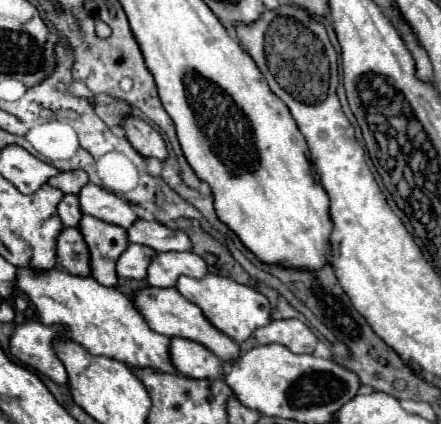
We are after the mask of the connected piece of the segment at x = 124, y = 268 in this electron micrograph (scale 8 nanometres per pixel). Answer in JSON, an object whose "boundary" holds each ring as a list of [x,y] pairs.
{"boundary":[[[129,243],[127,249],[117,259],[117,267],[115,267],[117,275],[127,279],[145,279],[147,263],[151,261],[151,255],[155,255],[151,247]]]}

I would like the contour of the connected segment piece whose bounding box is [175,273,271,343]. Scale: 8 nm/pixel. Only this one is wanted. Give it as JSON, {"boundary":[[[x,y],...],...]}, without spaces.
{"boundary":[[[207,273],[203,279],[195,279],[195,277],[187,277],[187,275],[181,275],[177,279],[177,291],[189,299],[191,303],[195,303],[205,319],[217,327],[221,333],[225,333],[227,337],[235,339],[237,343],[245,341],[251,337],[251,333],[257,329],[257,327],[263,327],[269,323],[269,301],[267,297],[263,297],[261,293],[253,291],[251,287],[247,285],[239,285],[227,277],[219,277],[219,275],[211,275]]]}

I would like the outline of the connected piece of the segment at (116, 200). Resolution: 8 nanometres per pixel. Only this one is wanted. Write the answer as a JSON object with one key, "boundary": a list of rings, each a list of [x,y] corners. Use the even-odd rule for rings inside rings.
{"boundary":[[[87,183],[79,191],[79,205],[83,213],[89,213],[101,221],[107,221],[125,229],[131,227],[131,223],[135,223],[137,219],[137,213],[123,197],[93,183]]]}

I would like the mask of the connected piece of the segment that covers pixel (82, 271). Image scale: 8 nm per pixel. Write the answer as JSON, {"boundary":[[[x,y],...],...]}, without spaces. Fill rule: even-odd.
{"boundary":[[[63,227],[57,237],[57,263],[71,275],[89,275],[87,245],[77,227]]]}

